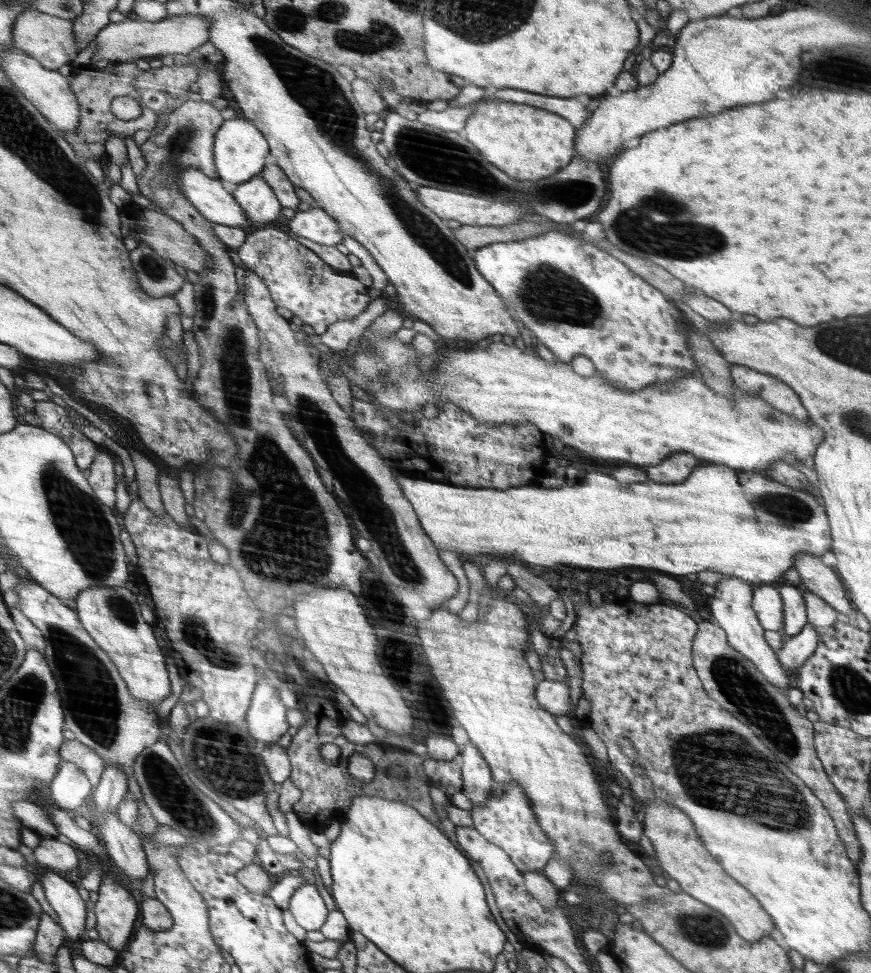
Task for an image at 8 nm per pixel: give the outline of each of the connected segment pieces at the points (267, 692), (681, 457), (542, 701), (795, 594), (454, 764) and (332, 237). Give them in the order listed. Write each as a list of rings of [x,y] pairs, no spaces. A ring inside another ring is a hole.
[[[261,675],[245,723],[252,738],[261,745],[276,742],[286,734],[289,727],[286,706],[282,704],[276,690],[268,684],[268,681],[268,677],[264,678]]]
[[[674,454],[660,466],[646,467],[646,475],[654,482],[682,482],[697,467],[698,460],[693,454]]]
[[[567,679],[540,681],[536,698],[539,705],[552,714],[568,715],[570,712],[570,689]]]
[[[783,585],[778,590],[784,606],[784,620],[780,632],[784,638],[787,638],[798,634],[802,627],[808,624],[806,603],[803,599],[803,593],[796,589],[795,586]]]
[[[457,759],[423,761],[423,769],[430,780],[431,786],[436,786],[451,796],[463,789],[462,765]]]
[[[320,207],[296,212],[290,221],[286,221],[286,225],[291,234],[326,246],[339,245],[345,237],[338,222]]]

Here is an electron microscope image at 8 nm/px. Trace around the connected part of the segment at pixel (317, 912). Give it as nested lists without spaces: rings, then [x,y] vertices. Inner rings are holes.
[[[309,878],[290,898],[289,911],[295,921],[308,930],[319,930],[328,916],[321,891]]]

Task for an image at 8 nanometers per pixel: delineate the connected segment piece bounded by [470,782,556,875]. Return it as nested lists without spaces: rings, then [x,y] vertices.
[[[517,782],[494,783],[487,800],[470,811],[474,828],[490,843],[502,847],[511,857],[511,861],[524,875],[528,872],[542,872],[546,863],[556,854],[556,842],[549,838],[539,818],[533,810],[533,804],[526,791]]]

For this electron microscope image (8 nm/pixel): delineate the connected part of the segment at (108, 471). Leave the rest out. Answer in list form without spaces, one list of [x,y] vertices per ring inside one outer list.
[[[102,448],[95,460],[95,466],[90,470],[89,481],[95,487],[99,499],[116,511],[118,504],[118,476],[116,476],[116,456],[108,449]]]

